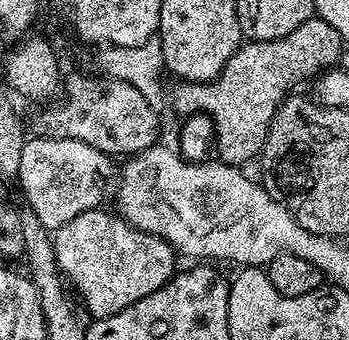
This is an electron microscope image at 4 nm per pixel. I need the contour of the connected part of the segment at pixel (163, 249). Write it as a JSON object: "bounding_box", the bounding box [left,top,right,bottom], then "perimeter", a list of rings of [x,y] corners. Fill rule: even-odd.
{"bounding_box":[52,208,175,320],"perimeter":[[[105,208],[88,210],[75,220],[67,220],[52,235],[55,260],[68,285],[81,293],[89,318],[96,320],[115,316],[131,304],[151,296],[175,273],[172,246],[154,234],[136,230],[116,213],[108,214]]]}

